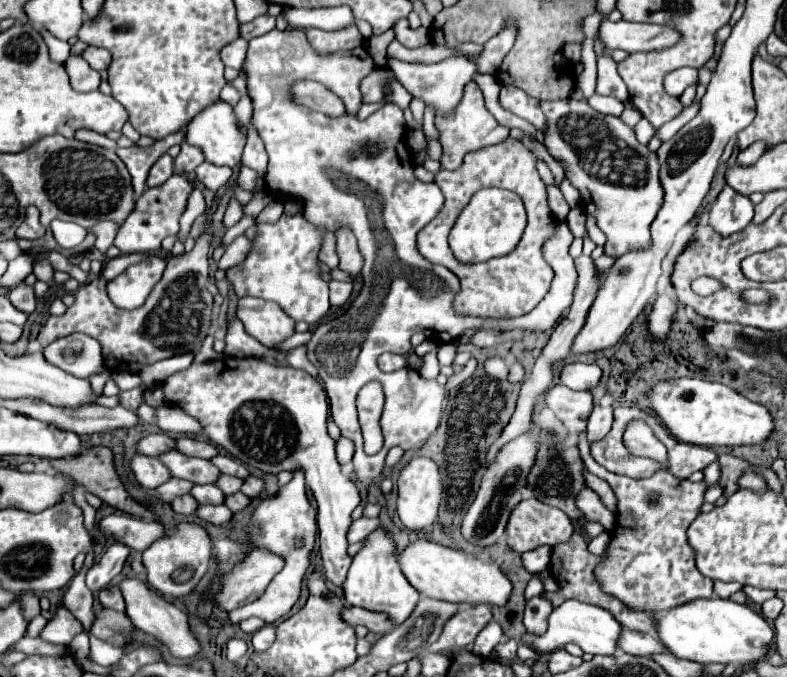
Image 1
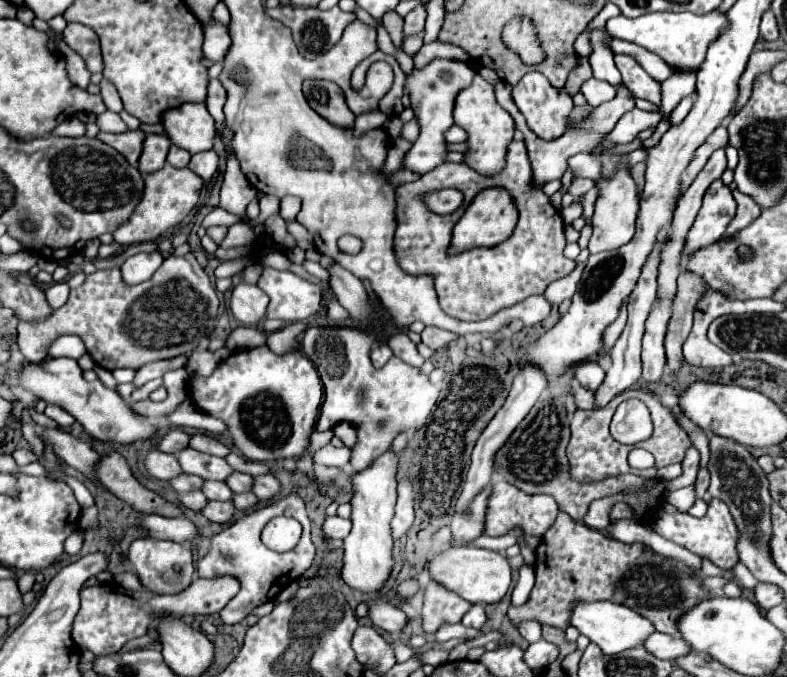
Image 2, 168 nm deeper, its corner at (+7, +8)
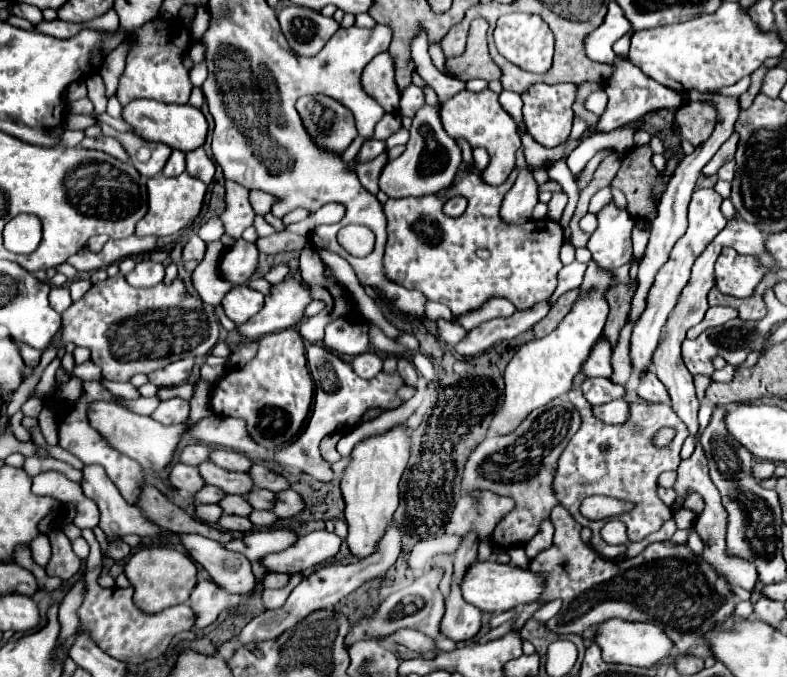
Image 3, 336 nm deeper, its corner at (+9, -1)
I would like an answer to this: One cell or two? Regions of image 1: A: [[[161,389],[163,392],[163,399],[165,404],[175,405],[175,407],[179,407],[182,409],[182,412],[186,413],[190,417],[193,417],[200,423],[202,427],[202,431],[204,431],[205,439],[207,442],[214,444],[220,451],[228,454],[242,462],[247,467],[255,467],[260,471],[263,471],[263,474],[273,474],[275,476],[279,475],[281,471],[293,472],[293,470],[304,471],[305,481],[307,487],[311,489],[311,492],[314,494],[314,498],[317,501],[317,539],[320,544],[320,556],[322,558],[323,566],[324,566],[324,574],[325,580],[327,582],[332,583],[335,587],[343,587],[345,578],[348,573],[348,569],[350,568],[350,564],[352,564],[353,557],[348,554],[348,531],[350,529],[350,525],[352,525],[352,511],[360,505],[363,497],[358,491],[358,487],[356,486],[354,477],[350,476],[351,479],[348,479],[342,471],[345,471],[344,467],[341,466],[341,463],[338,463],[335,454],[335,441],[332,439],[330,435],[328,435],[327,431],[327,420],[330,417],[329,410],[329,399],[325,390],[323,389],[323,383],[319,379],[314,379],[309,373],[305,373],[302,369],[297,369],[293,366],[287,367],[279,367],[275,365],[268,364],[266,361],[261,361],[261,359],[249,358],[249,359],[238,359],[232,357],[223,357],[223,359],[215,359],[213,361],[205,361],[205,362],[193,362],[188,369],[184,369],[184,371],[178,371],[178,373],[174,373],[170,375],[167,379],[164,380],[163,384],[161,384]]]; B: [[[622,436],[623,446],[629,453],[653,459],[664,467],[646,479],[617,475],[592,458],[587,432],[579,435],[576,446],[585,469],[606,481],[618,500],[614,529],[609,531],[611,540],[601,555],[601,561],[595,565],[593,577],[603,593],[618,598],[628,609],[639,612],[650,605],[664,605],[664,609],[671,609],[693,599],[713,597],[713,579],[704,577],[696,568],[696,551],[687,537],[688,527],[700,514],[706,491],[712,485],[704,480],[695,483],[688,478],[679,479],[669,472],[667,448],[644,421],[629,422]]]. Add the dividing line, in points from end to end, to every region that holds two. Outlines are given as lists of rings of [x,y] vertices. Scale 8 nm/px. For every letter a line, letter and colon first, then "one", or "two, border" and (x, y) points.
A: one
B: one

